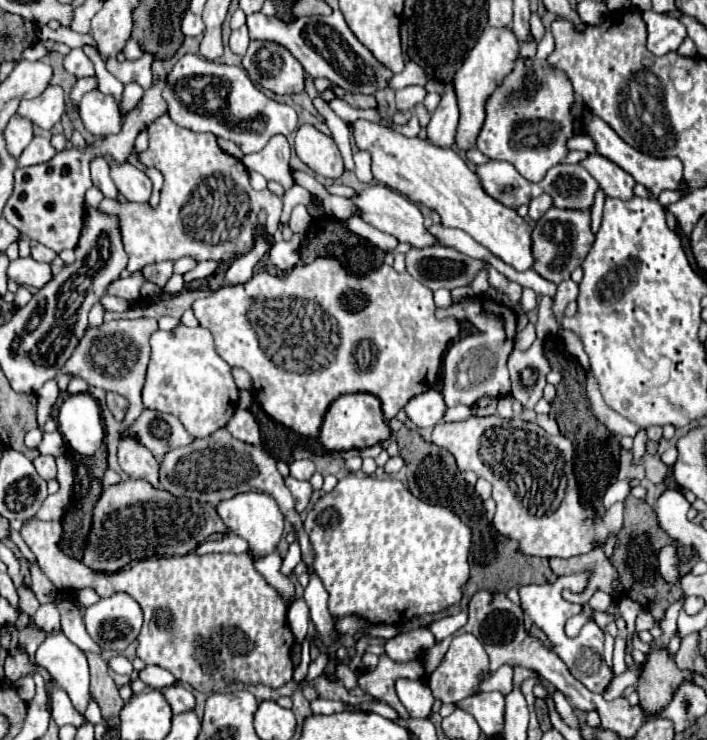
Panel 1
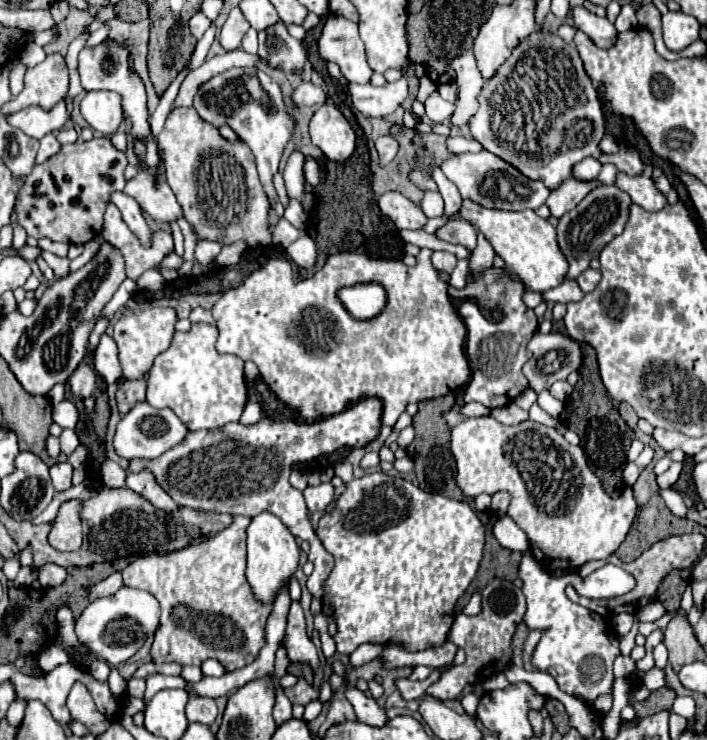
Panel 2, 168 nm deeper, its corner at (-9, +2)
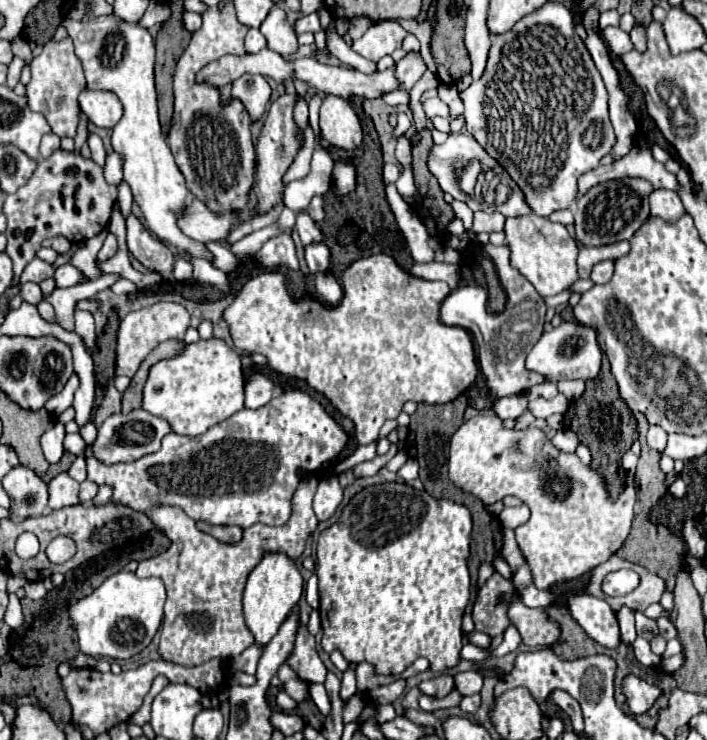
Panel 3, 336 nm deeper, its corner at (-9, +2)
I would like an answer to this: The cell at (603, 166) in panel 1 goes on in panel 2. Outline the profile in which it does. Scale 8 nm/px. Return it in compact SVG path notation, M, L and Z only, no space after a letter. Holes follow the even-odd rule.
M650 164L644 169L642 175L638 177L630 177L626 173L618 173L616 177L616 185L626 191L632 201L640 207L644 207L646 211L660 211L668 205L668 199L666 195L662 195L654 183L652 183L652 171L653 166Z

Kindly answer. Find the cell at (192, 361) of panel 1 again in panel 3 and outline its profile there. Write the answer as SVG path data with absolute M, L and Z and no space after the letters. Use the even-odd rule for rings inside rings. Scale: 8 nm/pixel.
M218 337L186 343L178 355L162 359L150 367L142 407L152 415L168 419L172 431L178 435L202 435L208 427L244 409L244 373L240 353Z

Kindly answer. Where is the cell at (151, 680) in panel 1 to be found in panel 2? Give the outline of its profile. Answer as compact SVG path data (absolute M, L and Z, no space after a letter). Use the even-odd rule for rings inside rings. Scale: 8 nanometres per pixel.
M208 659L208 661L202 665L202 673L208 675L208 677L220 677L220 675L226 673L226 669L222 667L220 661L216 661L216 659Z

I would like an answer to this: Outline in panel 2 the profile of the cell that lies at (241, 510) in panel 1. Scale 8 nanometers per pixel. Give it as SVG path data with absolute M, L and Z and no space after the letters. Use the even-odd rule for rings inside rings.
M260 513L258 517L254 517L246 533L248 533L246 577L248 577L248 583L252 587L254 599L258 599L260 603L274 603L274 599L280 593L280 587L290 581L290 577L294 575L294 571L298 567L300 549L296 545L294 535L272 513Z

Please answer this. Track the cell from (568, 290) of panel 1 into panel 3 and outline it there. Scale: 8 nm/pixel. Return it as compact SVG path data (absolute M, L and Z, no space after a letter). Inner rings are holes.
M602 261L602 263L594 265L590 279L592 279L594 283L608 283L610 277L612 277L612 273L614 273L614 265L612 265L612 261Z

